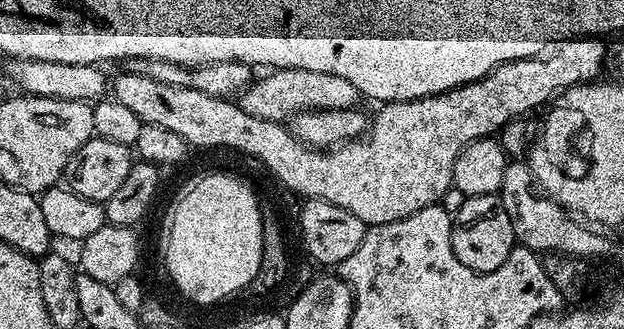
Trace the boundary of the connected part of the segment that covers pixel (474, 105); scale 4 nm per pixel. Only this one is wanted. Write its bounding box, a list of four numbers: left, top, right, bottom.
[111,36,606,227]

